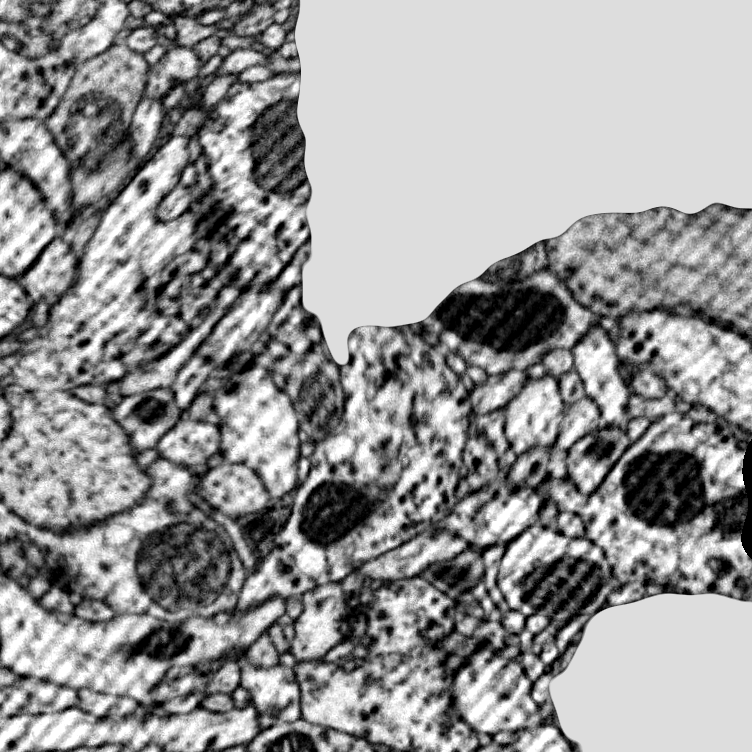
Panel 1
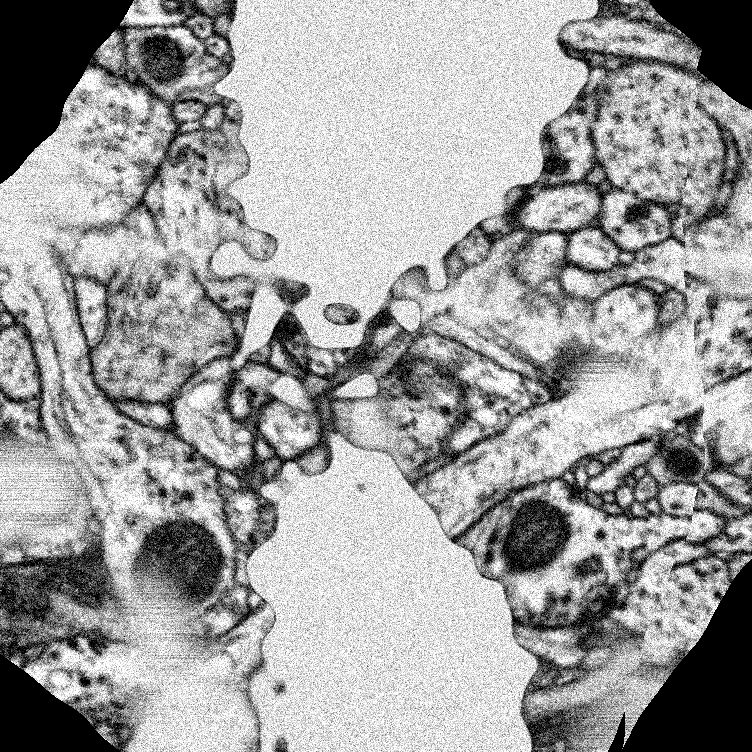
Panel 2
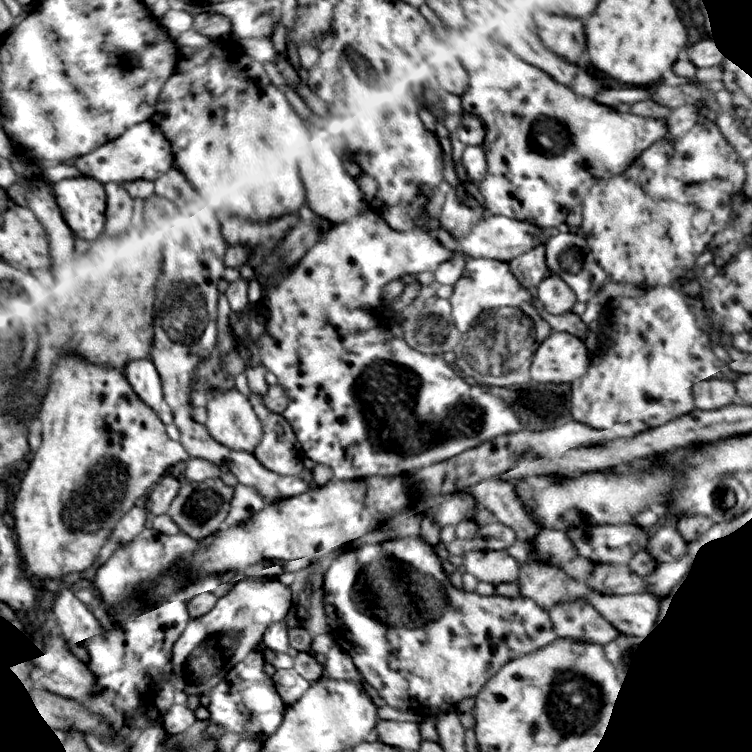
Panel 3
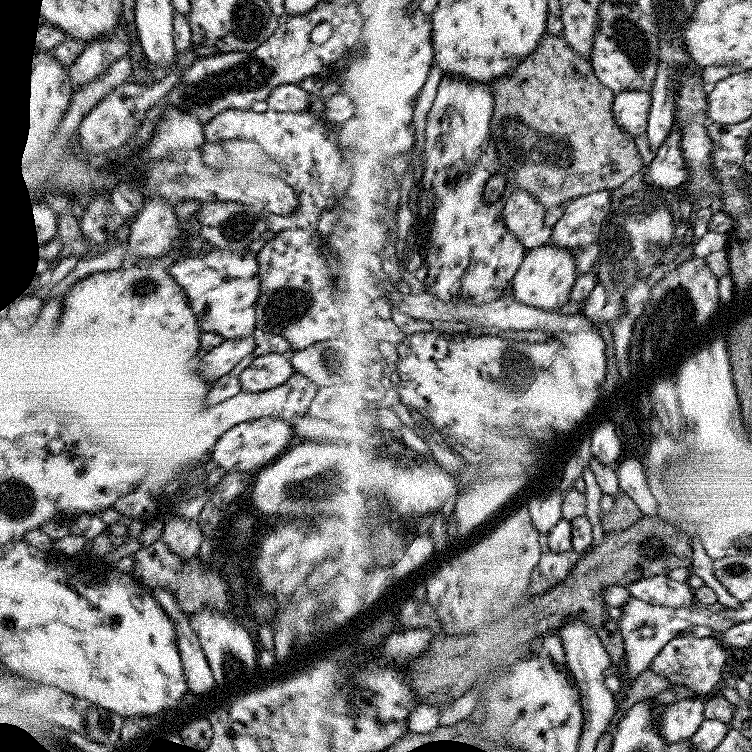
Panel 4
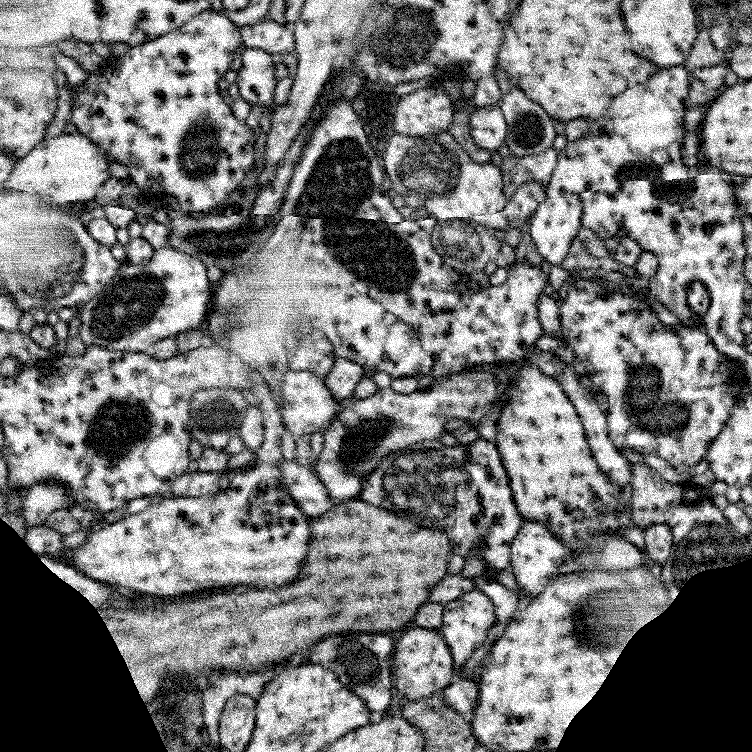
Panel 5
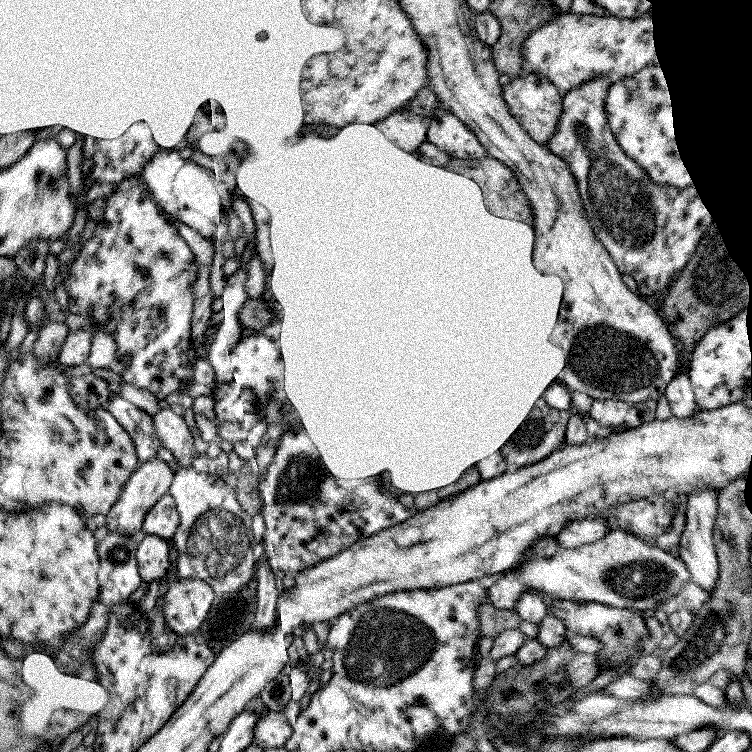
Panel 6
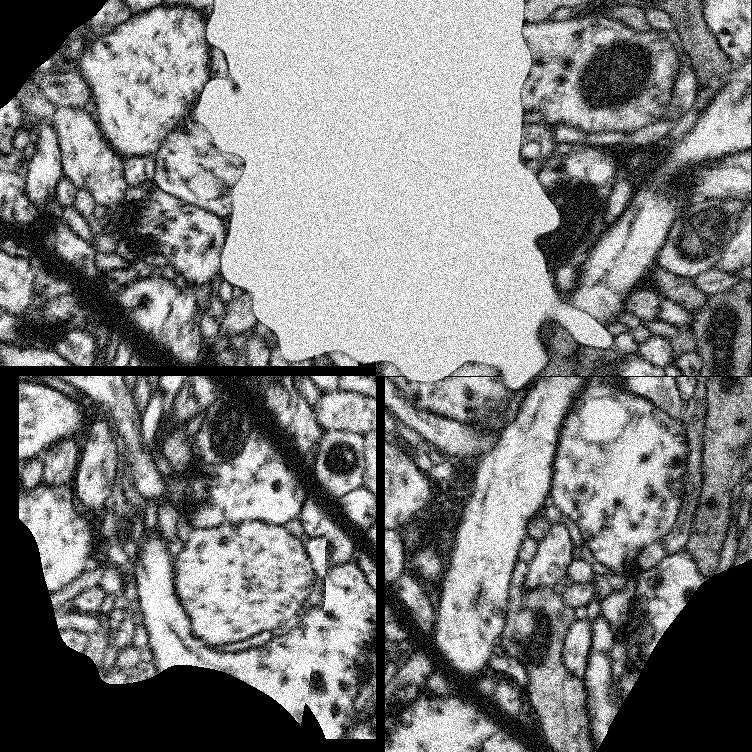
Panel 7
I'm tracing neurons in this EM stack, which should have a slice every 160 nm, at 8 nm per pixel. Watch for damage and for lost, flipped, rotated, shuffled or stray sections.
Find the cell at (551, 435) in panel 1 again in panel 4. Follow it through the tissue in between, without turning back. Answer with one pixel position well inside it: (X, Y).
(544, 276)

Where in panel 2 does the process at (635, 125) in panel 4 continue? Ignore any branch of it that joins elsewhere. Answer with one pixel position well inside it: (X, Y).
(90, 299)

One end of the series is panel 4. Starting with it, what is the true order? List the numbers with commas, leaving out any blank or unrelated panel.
4, 7, 2, 6, 3, 5, 1

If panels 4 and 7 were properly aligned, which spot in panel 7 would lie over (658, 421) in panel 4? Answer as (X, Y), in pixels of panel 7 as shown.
(667, 223)

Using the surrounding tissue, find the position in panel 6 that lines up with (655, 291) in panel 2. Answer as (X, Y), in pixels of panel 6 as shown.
(153, 627)

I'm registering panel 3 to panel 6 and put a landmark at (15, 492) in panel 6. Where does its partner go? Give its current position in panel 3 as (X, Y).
(616, 143)

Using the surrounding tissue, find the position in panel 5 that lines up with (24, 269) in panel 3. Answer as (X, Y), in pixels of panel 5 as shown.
(390, 666)

